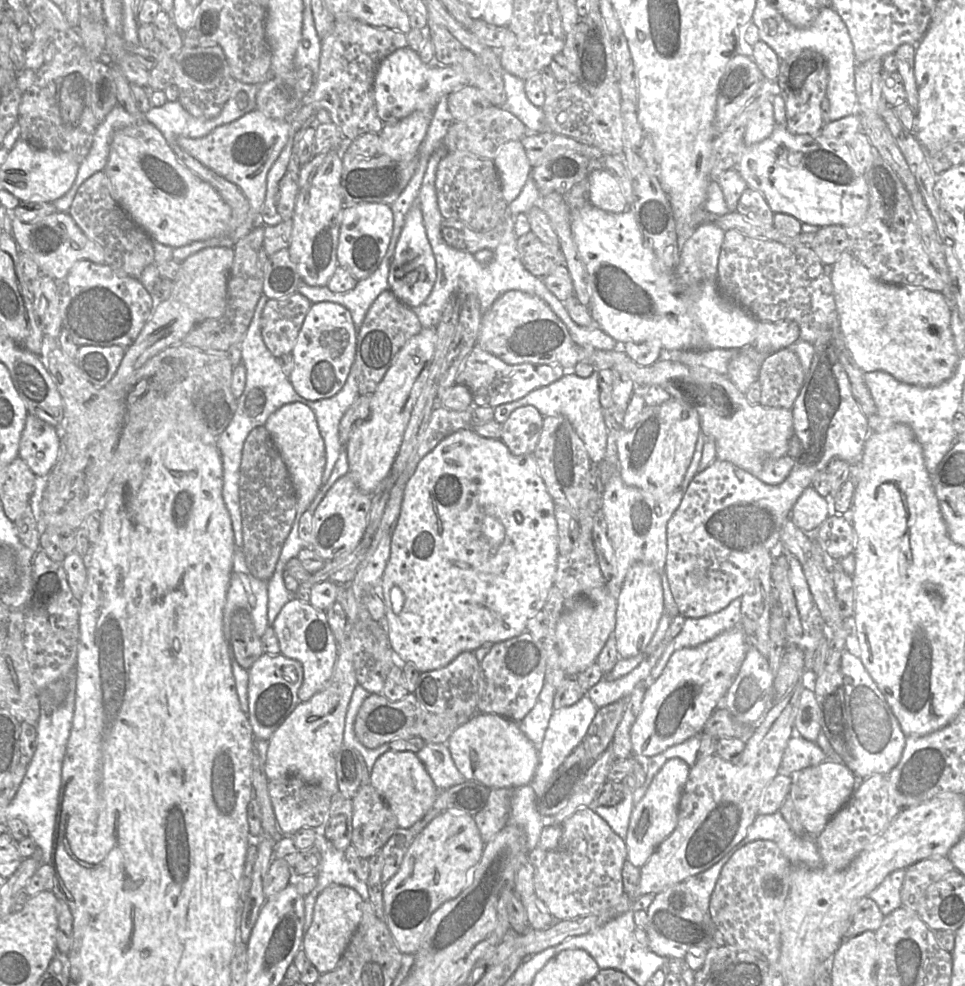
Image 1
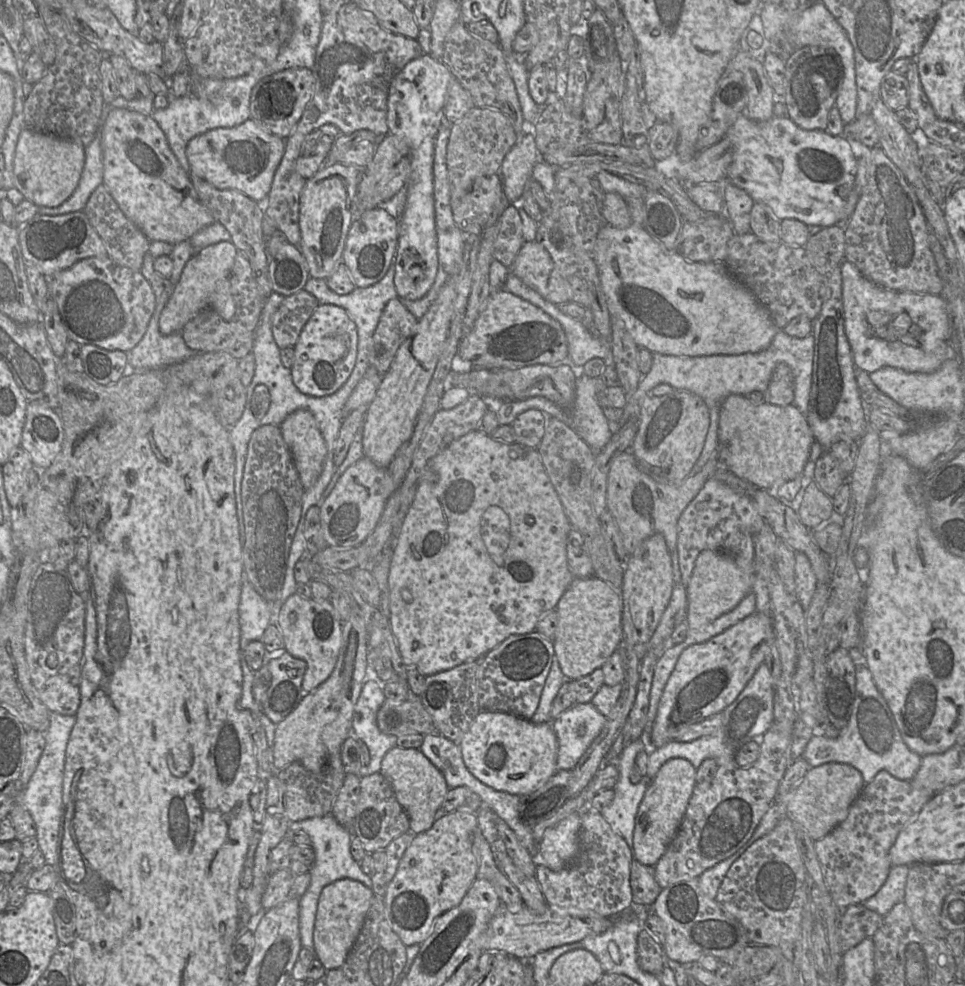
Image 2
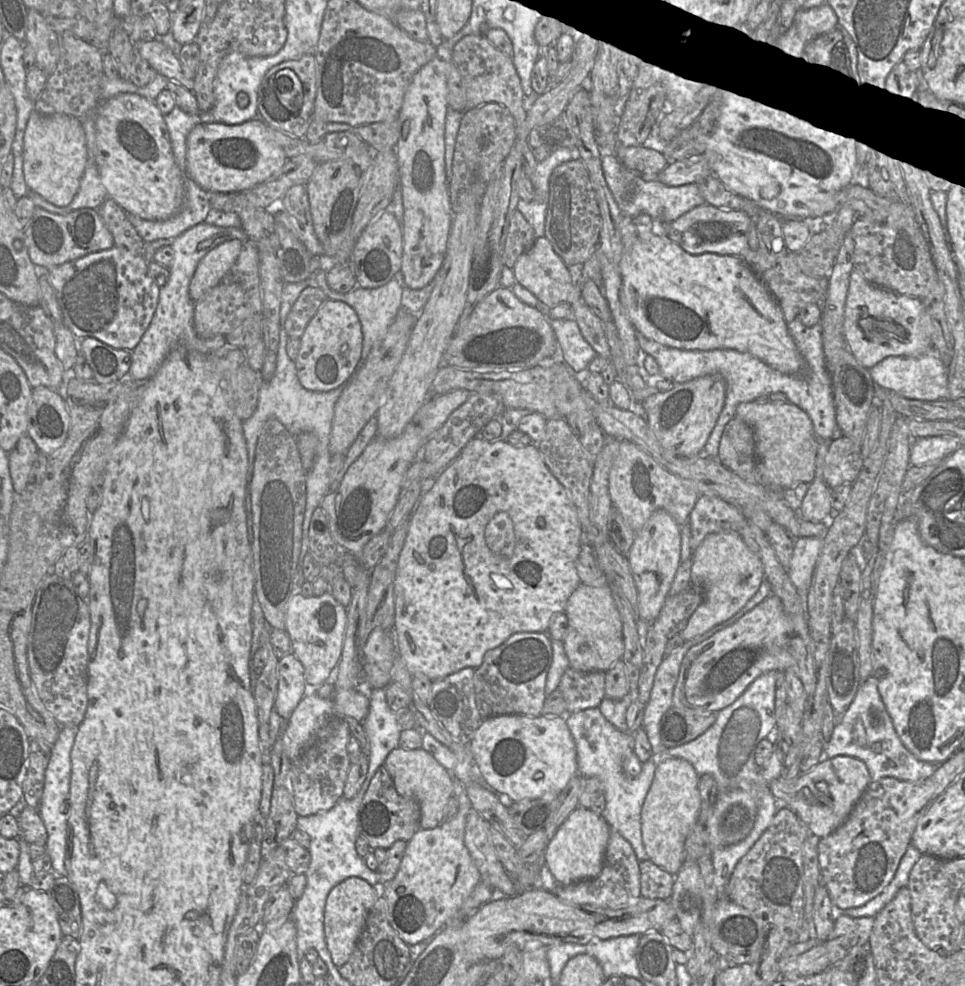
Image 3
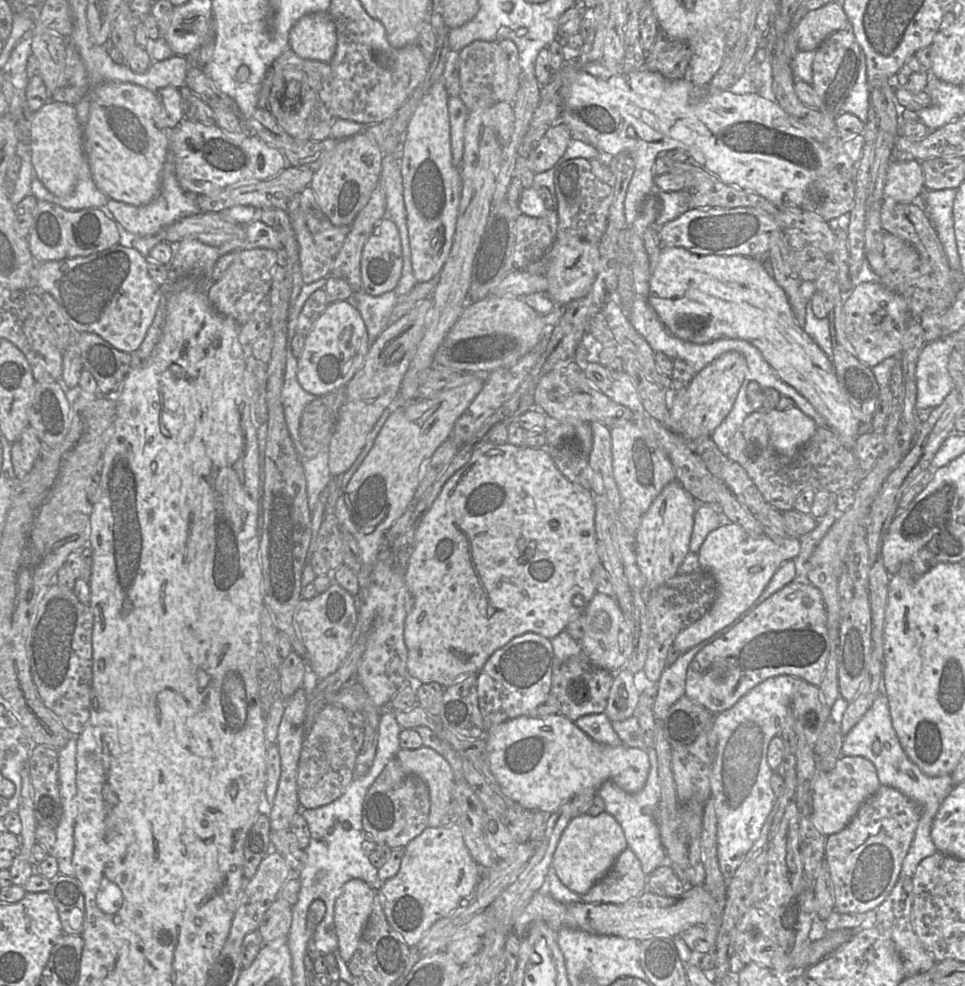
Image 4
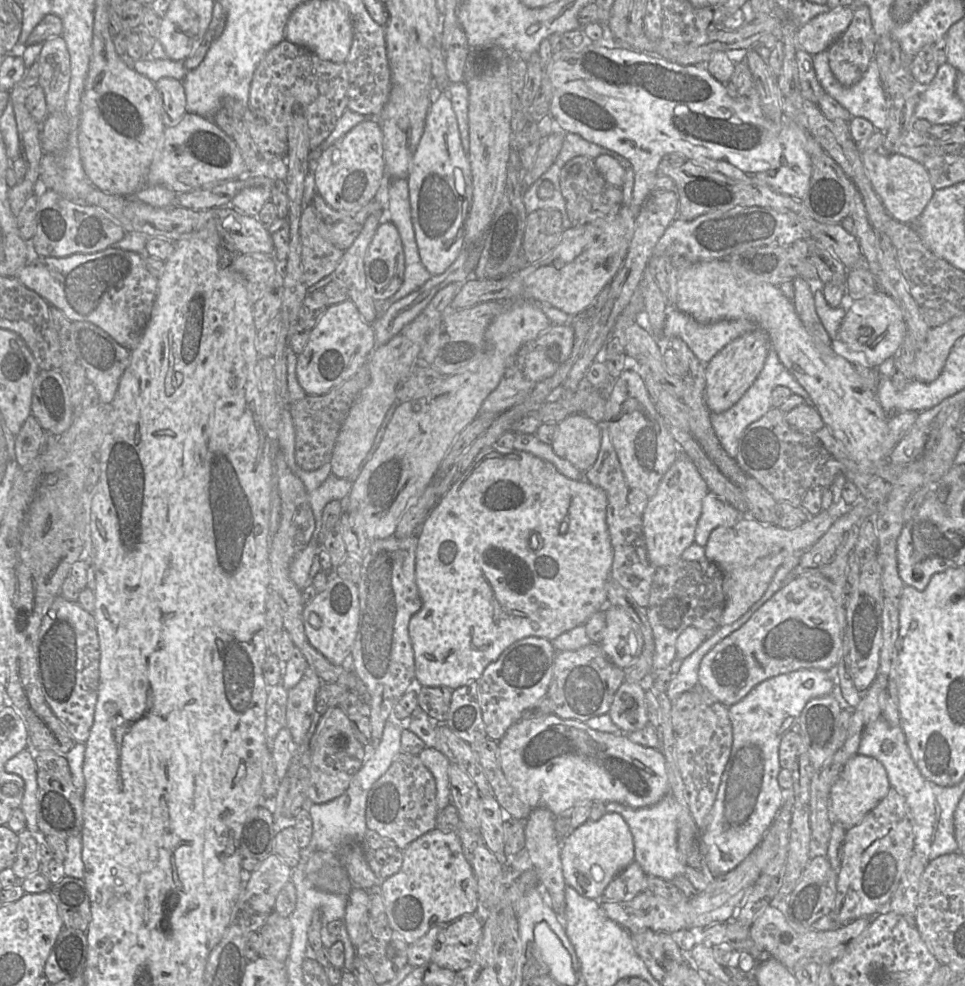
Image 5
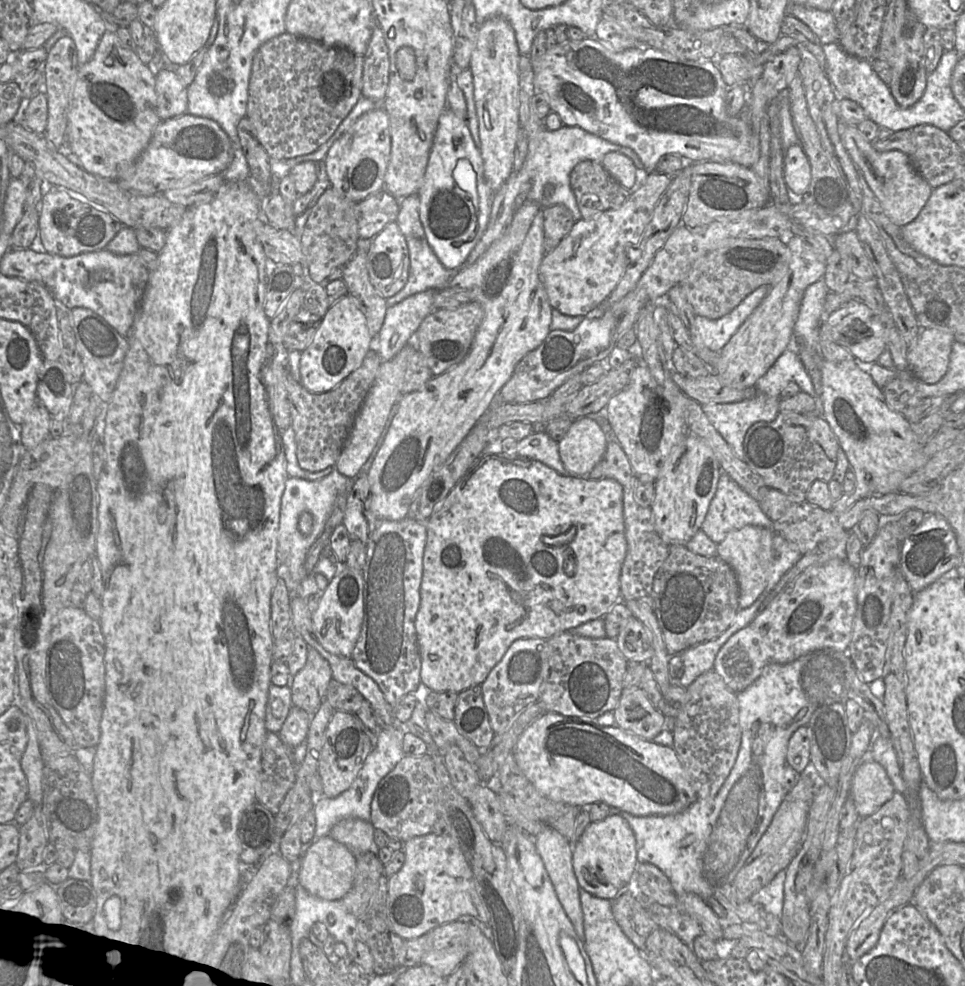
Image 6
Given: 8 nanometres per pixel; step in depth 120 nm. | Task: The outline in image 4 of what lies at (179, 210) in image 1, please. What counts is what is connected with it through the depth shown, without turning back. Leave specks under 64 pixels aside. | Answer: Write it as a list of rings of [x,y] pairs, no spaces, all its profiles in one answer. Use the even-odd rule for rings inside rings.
[[[108,82],[99,85],[93,91],[85,132],[86,152],[88,154],[88,161],[92,178],[97,188],[101,192],[103,192],[109,199],[123,202],[132,206],[142,206],[153,201],[158,196],[161,190],[163,167],[165,161],[168,158],[169,152],[169,133],[170,130],[165,126],[165,119],[155,92],[131,83]]]

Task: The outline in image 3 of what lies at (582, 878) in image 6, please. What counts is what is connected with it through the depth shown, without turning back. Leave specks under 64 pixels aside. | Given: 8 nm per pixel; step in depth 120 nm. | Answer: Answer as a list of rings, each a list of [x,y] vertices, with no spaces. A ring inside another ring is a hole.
[[[578,806],[549,841],[543,854],[543,864],[548,867],[559,885],[594,879],[602,871],[610,832],[611,827],[602,815]]]

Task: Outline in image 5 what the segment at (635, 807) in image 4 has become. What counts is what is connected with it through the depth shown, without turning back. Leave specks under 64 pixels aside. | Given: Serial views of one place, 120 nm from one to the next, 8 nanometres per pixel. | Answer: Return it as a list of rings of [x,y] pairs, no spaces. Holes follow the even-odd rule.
[[[669,792],[657,803],[643,808],[631,808],[624,804],[605,803],[608,813],[620,814],[628,824],[633,840],[635,861],[648,876],[672,881],[677,876],[684,875],[685,867],[680,860],[677,845],[677,816],[679,806]]]

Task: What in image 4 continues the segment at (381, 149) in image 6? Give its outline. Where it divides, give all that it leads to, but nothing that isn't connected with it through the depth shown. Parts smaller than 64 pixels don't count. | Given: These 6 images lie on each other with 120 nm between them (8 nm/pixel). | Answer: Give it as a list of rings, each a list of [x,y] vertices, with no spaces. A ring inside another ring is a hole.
[[[364,131],[341,139],[313,172],[309,187],[322,212],[335,226],[350,226],[379,185],[383,153]]]

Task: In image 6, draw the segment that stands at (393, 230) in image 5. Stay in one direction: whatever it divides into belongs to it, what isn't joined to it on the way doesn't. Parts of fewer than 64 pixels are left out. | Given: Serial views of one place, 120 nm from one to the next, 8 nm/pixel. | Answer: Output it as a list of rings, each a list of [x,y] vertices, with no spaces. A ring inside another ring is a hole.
[[[396,222],[388,223],[372,239],[367,255],[370,282],[384,298],[404,288],[410,269],[409,249]]]

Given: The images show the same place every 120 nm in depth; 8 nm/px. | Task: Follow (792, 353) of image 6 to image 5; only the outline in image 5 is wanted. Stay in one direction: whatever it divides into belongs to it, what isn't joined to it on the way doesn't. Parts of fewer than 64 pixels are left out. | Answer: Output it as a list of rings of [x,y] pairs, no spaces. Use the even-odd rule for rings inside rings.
[[[770,348],[763,369],[748,388],[740,400],[728,410],[721,413],[711,413],[711,424],[722,448],[733,459],[738,453],[738,446],[744,430],[753,422],[763,417],[771,408],[771,394],[774,388],[784,386],[789,388],[793,394],[801,396],[805,404],[814,406],[805,388],[796,380],[792,373],[781,363],[774,349]]]

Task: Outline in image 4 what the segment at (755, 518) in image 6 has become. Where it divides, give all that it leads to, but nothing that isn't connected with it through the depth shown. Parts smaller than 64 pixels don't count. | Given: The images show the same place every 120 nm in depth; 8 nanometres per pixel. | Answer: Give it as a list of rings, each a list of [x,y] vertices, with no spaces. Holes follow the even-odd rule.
[[[699,503],[694,514],[689,551],[698,553],[708,534],[729,522],[728,518],[714,505]]]

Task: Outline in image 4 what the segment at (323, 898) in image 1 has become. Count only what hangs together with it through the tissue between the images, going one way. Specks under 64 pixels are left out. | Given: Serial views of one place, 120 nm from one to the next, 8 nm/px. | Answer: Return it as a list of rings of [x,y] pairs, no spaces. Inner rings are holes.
[[[352,879],[342,889],[334,908],[334,928],[338,950],[348,963],[358,947],[368,921],[374,889],[365,881]]]

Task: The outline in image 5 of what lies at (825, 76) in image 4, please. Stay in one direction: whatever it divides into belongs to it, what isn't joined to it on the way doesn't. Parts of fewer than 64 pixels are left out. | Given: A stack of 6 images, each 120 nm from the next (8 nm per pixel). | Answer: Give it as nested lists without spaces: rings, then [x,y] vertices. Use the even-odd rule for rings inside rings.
[[[854,4],[853,18],[847,30],[827,49],[829,67],[843,86],[857,83],[875,57],[876,36],[869,8]]]

